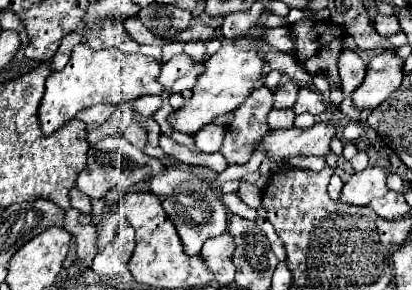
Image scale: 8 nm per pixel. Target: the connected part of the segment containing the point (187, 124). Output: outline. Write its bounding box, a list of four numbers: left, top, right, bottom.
[169,42,269,134]

